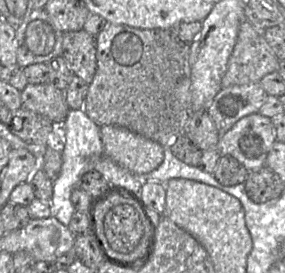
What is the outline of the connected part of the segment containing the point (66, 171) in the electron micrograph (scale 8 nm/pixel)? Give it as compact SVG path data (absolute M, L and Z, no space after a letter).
M70 109L61 127L65 132L65 145L61 152L62 167L58 177L54 179L50 205L51 216L68 226L76 211L71 201L71 193L79 187L82 176L93 170L93 161L104 156L104 147L100 127L88 117L83 109Z

